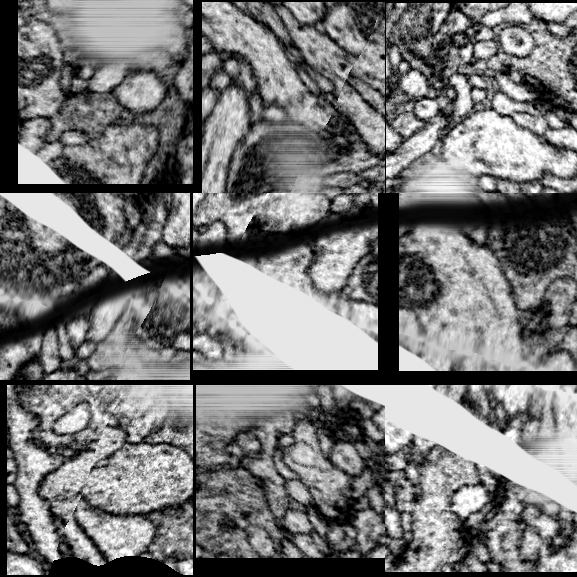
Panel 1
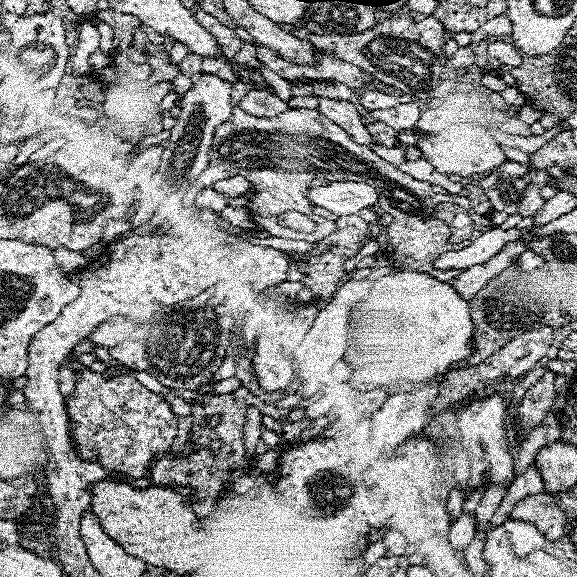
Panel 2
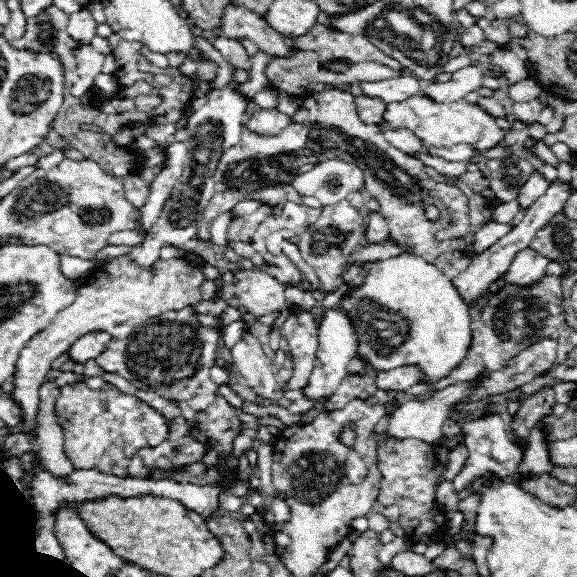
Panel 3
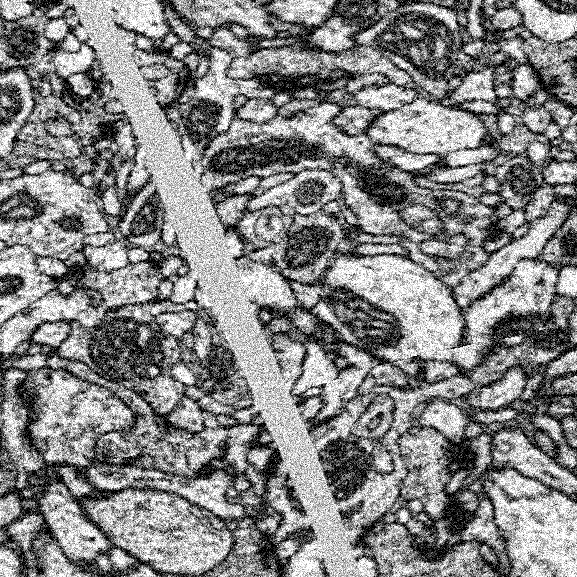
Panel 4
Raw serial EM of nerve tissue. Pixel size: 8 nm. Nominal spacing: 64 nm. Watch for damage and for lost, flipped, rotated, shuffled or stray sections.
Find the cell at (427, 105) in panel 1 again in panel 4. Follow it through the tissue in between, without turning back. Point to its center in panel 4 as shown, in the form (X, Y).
(387, 97)

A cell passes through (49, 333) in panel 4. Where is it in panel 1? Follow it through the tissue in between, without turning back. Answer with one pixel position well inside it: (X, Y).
(103, 319)

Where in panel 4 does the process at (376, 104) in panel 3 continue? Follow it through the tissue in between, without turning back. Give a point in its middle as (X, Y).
(358, 121)

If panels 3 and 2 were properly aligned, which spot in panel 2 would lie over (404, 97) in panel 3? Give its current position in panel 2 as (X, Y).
(404, 123)

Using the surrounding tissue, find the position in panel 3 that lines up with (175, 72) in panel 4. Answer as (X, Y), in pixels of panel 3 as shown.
(186, 80)

